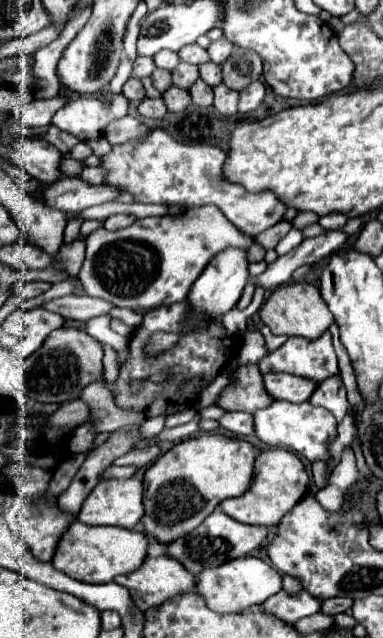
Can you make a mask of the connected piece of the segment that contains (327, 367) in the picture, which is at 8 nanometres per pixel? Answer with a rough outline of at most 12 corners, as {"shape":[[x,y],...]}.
{"shape":[[327,330],[315,340],[291,336],[261,362],[321,382],[339,372]]}

